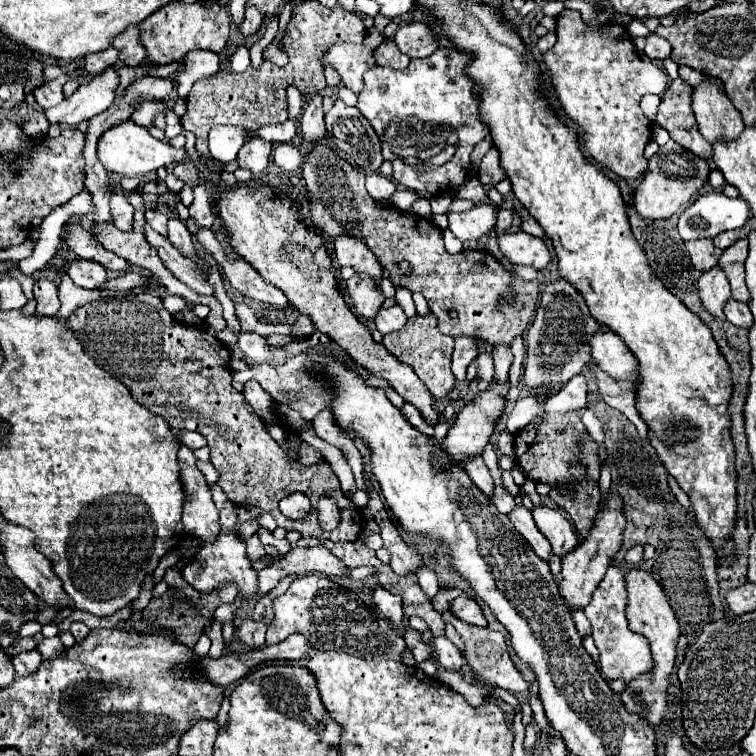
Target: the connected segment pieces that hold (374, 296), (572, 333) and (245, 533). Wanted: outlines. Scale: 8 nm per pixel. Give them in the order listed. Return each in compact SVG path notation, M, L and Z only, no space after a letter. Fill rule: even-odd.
M356 274L350 280L346 280L346 290L352 300L354 312L364 320L374 320L376 312L384 302L384 294L374 292L374 284L370 284L366 276L356 276Z
M558 278L550 282L534 314L534 322L528 326L526 334L526 364L524 364L524 386L528 390L542 388L560 390L572 376L578 376L582 368L590 362L590 338L600 330L600 324L590 316L584 298L576 292L570 282Z
M250 520L243 524L236 523L236 528L234 530L236 530L236 534L238 534L242 540L246 541L246 538L249 538L254 532L260 530L260 526L258 526L256 520Z

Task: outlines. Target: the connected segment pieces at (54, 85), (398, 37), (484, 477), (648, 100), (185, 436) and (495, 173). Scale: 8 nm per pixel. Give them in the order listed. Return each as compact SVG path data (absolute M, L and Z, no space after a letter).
M58 76L56 80L52 82L46 82L42 86L38 86L34 90L34 96L36 96L36 102L42 106L42 108L52 108L56 104L60 104L64 100L64 94L62 94L62 86L68 82L68 76Z
M416 22L398 28L398 32L394 34L394 42L398 50L408 54L410 58L424 58L438 48L432 30L426 24Z
M468 456L468 458L464 460L464 470L470 474L472 482L474 482L482 492L486 492L486 496L492 496L494 482L492 482L490 470L488 470L488 466L484 464L482 456Z
M646 94L642 98L642 112L646 114L648 120L654 122L654 116L656 116L656 110L658 110L658 104L660 104L660 96L654 96L654 94Z
M182 430L182 432L178 432L178 438L186 444L186 446L190 446L190 448L204 448L206 446L206 438L202 436L202 434L198 434L198 432L190 432L190 430Z
M490 148L486 152L486 156L482 158L482 164L480 164L480 170L478 170L478 178L480 178L480 182L484 186L496 186L498 182L502 182L506 178L504 170L498 164L498 150L496 148Z

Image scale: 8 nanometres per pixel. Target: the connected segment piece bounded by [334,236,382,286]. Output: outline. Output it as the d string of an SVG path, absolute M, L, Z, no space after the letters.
M340 236L340 240L334 242L334 252L340 266L352 266L356 274L366 272L374 278L374 284L380 286L382 266L378 264L370 248L366 248L366 244L362 244L360 240L354 240L352 236Z

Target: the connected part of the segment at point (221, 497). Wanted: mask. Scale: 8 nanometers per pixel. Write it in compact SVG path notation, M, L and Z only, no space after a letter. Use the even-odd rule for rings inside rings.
M214 484L210 487L211 494L212 494L212 499L213 502L215 503L216 507L218 510L221 510L226 507L231 507L235 506L222 492L222 489L218 484Z

